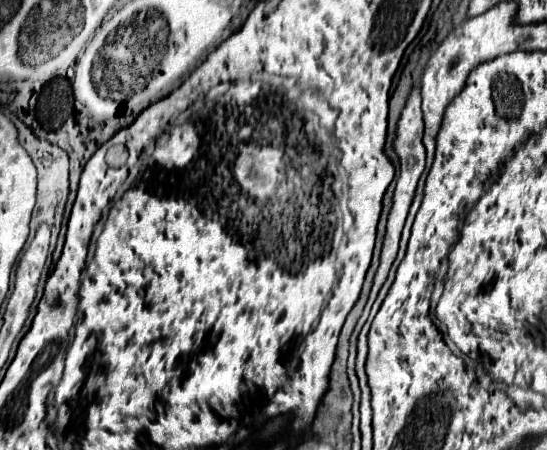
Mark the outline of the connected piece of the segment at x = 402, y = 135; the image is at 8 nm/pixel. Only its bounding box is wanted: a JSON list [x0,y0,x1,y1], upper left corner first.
[371,80,425,296]

